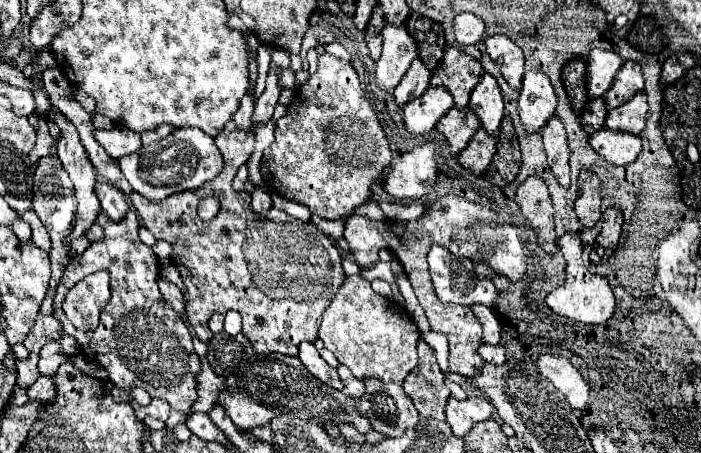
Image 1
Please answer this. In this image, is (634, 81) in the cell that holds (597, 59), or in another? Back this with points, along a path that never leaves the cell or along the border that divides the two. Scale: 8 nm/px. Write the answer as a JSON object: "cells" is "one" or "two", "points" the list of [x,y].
{"cells":"two","points":[[603,97],[603,95],[606,95],[606,92],[610,91],[625,61]]}

